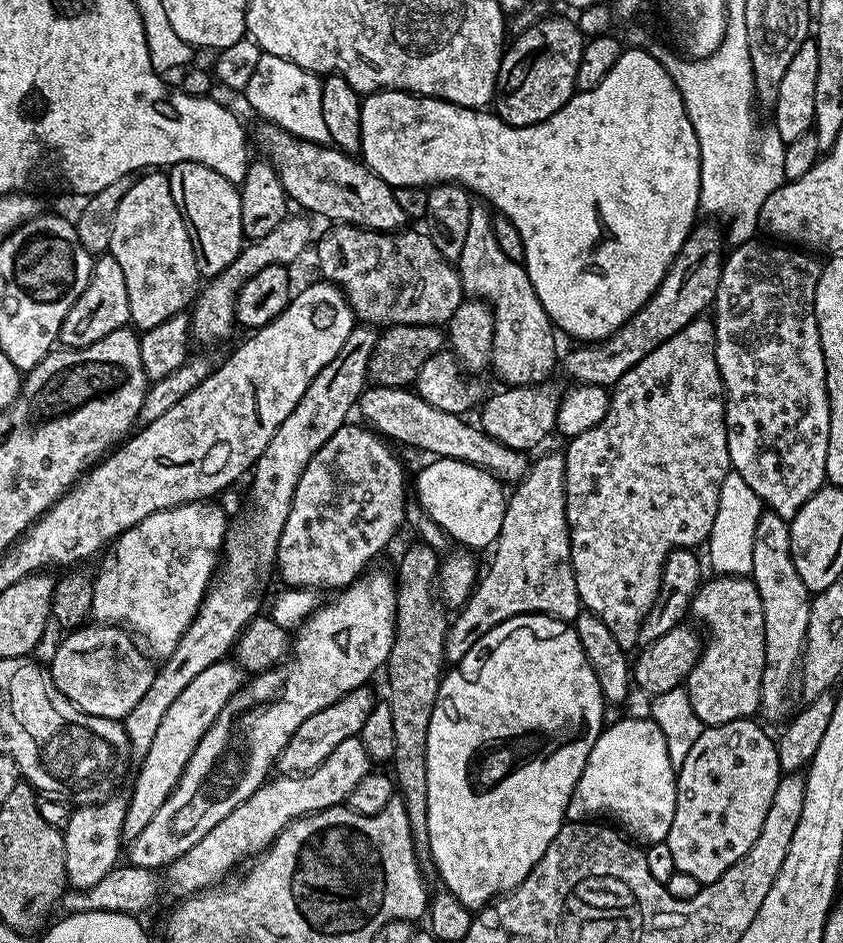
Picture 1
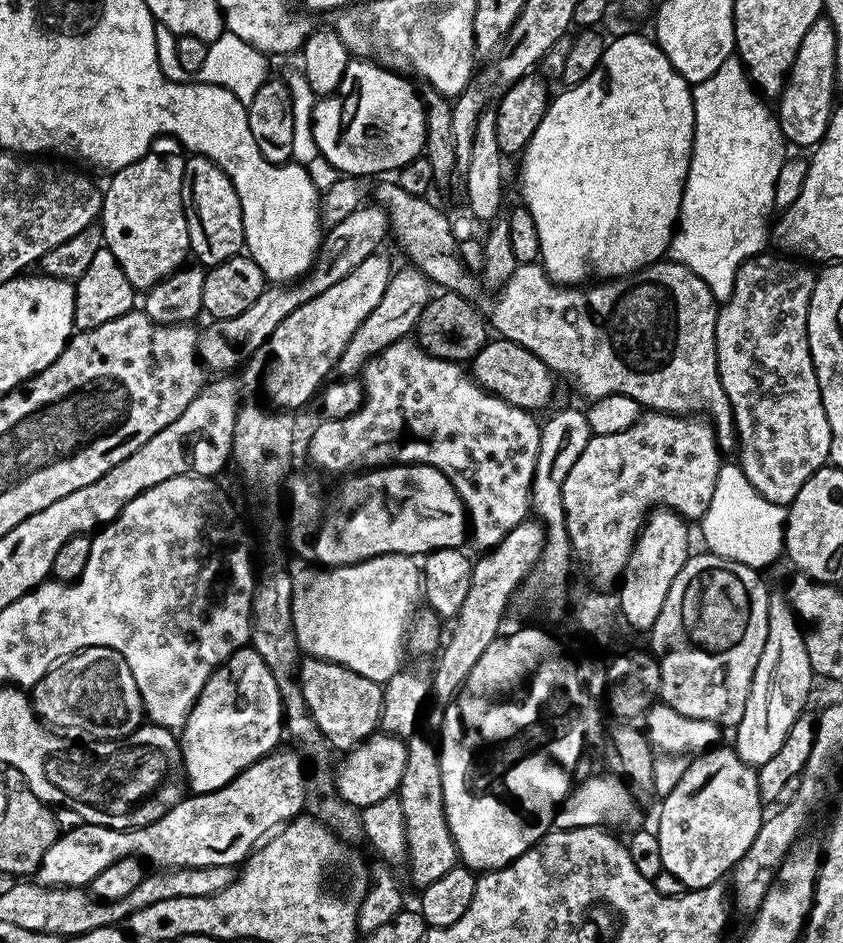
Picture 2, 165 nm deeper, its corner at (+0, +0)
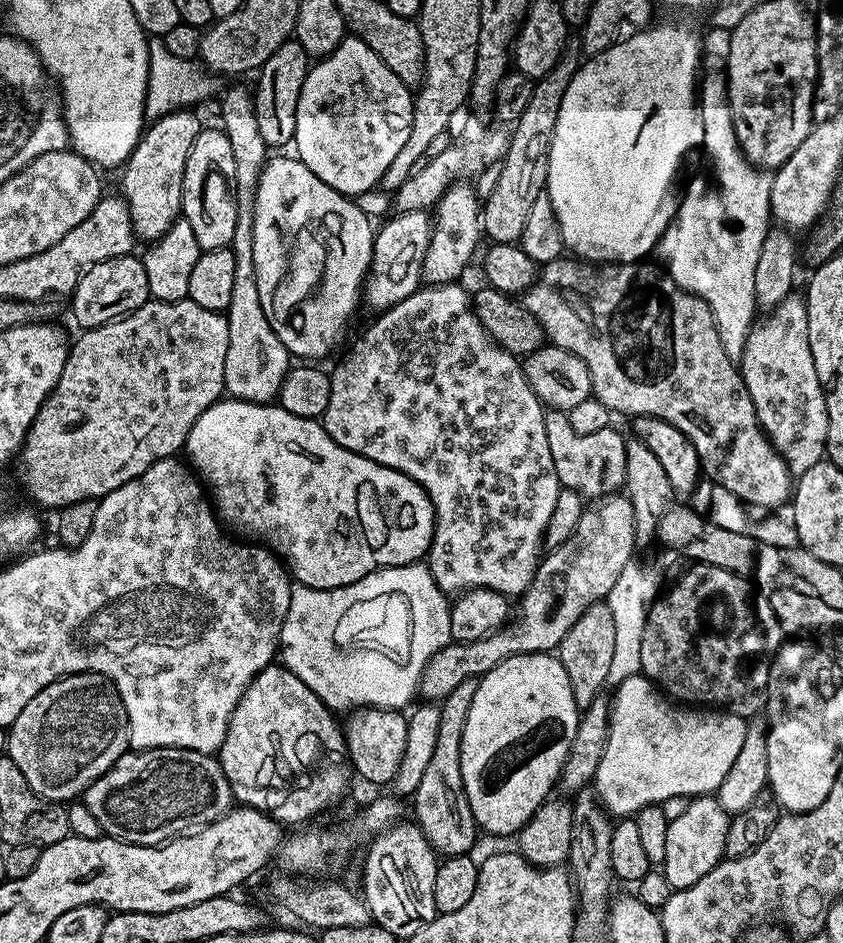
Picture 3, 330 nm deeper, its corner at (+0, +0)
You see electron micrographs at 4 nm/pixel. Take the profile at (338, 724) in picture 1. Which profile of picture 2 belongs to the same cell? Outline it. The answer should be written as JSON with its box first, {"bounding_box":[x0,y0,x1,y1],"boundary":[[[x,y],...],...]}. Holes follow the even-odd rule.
{"bounding_box":[34,750,310,889],"boundary":[[[277,750],[269,756],[262,757],[218,790],[201,796],[185,795],[183,800],[179,800],[166,814],[162,814],[162,818],[141,828],[107,828],[97,824],[83,824],[69,832],[61,832],[56,837],[54,846],[46,850],[40,868],[34,873],[35,879],[45,888],[83,889],[91,885],[92,880],[98,878],[98,874],[102,874],[102,870],[114,866],[114,862],[127,856],[135,856],[149,865],[152,863],[152,868],[156,870],[243,865],[265,837],[275,833],[281,826],[296,819],[305,811],[306,801],[310,796],[309,781],[308,784],[304,781],[305,761],[299,751],[284,751]]]}

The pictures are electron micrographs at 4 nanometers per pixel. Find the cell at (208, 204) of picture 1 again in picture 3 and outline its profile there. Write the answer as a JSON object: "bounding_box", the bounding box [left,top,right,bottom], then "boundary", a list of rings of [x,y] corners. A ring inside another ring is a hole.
{"bounding_box":[182,127,238,250],"boundary":[[[201,127],[194,146],[190,146],[190,158],[186,158],[186,170],[182,182],[182,216],[194,229],[201,250],[226,248],[234,238],[234,226],[238,222],[236,183],[234,182],[234,150],[230,150],[230,138],[223,127]]]}

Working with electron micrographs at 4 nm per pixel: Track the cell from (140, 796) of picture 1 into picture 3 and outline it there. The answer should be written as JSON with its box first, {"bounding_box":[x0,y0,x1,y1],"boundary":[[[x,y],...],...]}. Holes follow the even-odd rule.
{"bounding_box":[218,662,350,826],"boundary":[[[273,662],[267,668],[263,668],[255,678],[246,686],[246,690],[242,694],[237,705],[234,706],[234,712],[228,723],[226,736],[220,746],[218,759],[222,770],[226,774],[226,778],[232,787],[233,797],[241,805],[249,808],[257,808],[266,816],[278,821],[281,826],[288,824],[296,824],[292,826],[300,826],[303,820],[308,820],[311,816],[316,816],[319,812],[330,807],[344,796],[344,791],[348,788],[348,776],[350,777],[350,765],[348,762],[348,753],[344,747],[344,732],[341,725],[336,724],[333,709],[327,708],[324,703],[318,698],[318,694],[314,694],[314,690],[310,690],[310,686],[306,686],[306,682],[302,682],[302,678],[298,678],[289,670],[281,666],[279,663]]]}

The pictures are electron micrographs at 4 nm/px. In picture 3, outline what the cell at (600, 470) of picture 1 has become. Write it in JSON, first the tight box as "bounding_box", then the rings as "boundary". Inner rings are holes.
{"bounding_box":[545,410,626,502],"boundary":[[[555,410],[545,411],[546,442],[550,442],[550,458],[554,458],[554,470],[561,488],[569,488],[595,502],[603,497],[619,493],[626,474],[626,440],[612,426],[594,430],[594,434],[578,434],[570,426],[568,414]]]}

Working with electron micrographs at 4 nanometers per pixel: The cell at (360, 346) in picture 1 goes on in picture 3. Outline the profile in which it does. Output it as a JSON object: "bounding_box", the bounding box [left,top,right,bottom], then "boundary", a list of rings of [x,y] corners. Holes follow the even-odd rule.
{"bounding_box":[420,182,482,285],"boundary":[[[457,182],[449,186],[434,205],[434,227],[430,246],[420,261],[420,275],[425,285],[455,284],[461,279],[464,267],[472,260],[482,241],[482,201],[473,185]],[[436,212],[436,216],[435,216]]]}

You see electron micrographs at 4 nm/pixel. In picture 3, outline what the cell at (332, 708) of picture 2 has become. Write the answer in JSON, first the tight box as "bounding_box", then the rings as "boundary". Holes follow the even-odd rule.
{"bounding_box":[342,708,408,785],"boundary":[[[358,708],[349,711],[347,716],[348,721],[343,721],[342,729],[351,771],[355,775],[357,772],[368,784],[391,785],[406,748],[408,716],[395,708]]]}

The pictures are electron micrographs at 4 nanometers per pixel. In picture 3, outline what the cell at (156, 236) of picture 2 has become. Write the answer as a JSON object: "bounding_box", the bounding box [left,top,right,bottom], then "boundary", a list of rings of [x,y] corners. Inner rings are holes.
{"bounding_box":[119,111,202,242],"boundary":[[[174,111],[151,121],[128,155],[119,191],[128,203],[133,233],[144,242],[162,238],[174,221],[181,219],[186,158],[190,158],[190,146],[194,146],[194,138],[198,138],[202,127],[202,121],[192,112],[195,111]]]}

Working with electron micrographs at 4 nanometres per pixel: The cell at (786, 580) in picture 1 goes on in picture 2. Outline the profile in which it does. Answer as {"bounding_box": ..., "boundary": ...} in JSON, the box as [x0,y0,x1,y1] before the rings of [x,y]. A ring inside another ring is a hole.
{"bounding_box":[734,595,814,769],"boundary":[[[769,595],[766,646],[762,646],[762,655],[758,657],[758,666],[754,670],[754,682],[750,682],[750,698],[746,698],[746,711],[742,713],[742,722],[738,722],[734,729],[734,747],[742,762],[746,762],[751,768],[759,769],[761,764],[774,758],[774,754],[782,747],[786,734],[790,734],[790,726],[794,726],[794,722],[805,711],[808,695],[812,692],[812,680],[814,681],[814,673],[810,666],[810,654],[806,654],[804,632],[800,628],[796,612],[783,595]]]}

